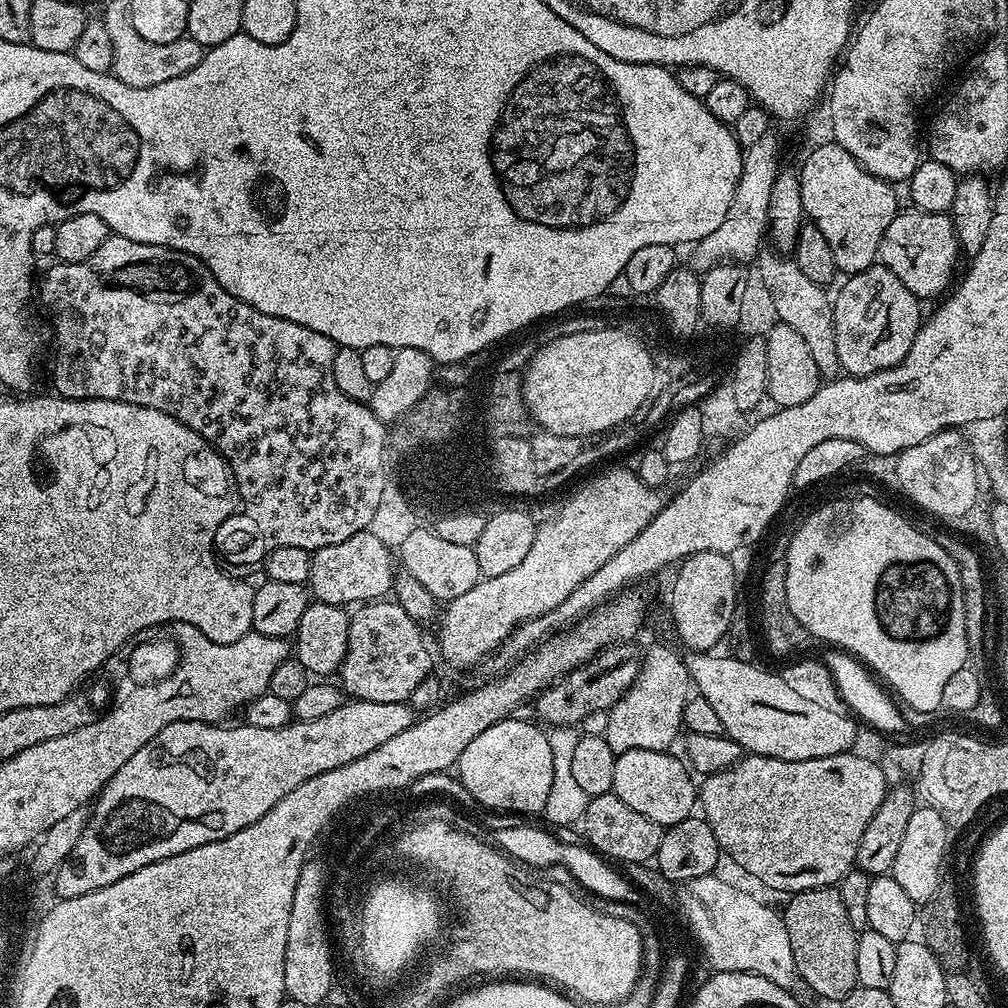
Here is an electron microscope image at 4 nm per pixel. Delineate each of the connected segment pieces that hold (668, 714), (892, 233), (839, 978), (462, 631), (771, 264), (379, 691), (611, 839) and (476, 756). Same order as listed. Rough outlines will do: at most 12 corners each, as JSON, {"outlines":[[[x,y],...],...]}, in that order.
{"outlines":[[[664,644],[607,711],[617,754],[669,751],[693,688]],[[897,211],[879,263],[943,297],[961,255],[951,215]],[[835,887],[782,908],[803,987],[839,1002],[858,986],[858,929]],[[635,471],[589,480],[514,570],[438,616],[454,667],[553,612],[666,503]],[[764,250],[758,275],[777,321],[837,377],[833,297],[795,259]],[[391,599],[359,605],[345,693],[407,701],[434,672],[421,625]],[[615,792],[593,796],[582,817],[603,857],[638,866],[655,857],[663,825]],[[511,716],[482,731],[456,771],[480,804],[541,813],[547,733]]]}

